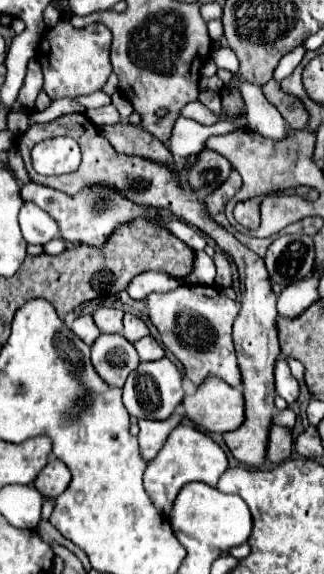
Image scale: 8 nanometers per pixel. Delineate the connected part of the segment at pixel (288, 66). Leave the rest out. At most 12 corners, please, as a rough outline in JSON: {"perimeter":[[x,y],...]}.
{"perimeter":[[297,46],[281,58],[275,80],[281,82],[299,66],[305,46]]}

